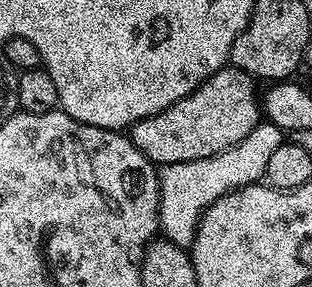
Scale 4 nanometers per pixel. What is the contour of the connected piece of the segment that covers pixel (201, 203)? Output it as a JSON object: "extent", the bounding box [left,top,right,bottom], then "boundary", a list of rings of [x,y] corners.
{"extent":[158,121,284,248],"boundary":[[[260,121],[234,147],[212,157],[167,163],[158,176],[158,225],[161,234],[177,247],[189,248],[205,211],[230,191],[257,184],[268,169],[268,157],[284,142],[284,132],[269,121]]]}

